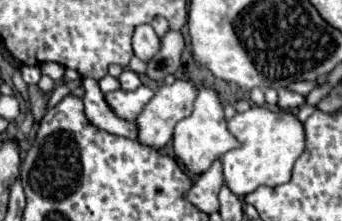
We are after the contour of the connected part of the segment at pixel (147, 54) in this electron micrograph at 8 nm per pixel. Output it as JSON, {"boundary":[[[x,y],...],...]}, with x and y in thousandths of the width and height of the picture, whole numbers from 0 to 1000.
{"boundary":[[[436,109],[401,118],[395,154],[389,154],[389,226],[395,253],[412,262],[418,281],[436,281],[471,217],[471,181],[453,163],[447,127]]]}

